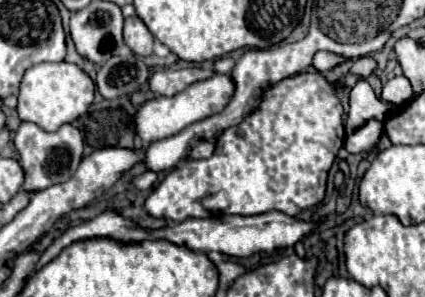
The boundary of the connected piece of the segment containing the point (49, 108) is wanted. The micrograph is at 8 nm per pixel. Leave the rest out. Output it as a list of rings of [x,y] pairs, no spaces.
[[[39,63],[25,71],[21,89],[19,89],[19,105],[17,113],[21,121],[35,123],[43,131],[57,131],[65,123],[73,123],[77,117],[87,113],[93,103],[95,83],[87,73],[83,73],[73,63]]]

